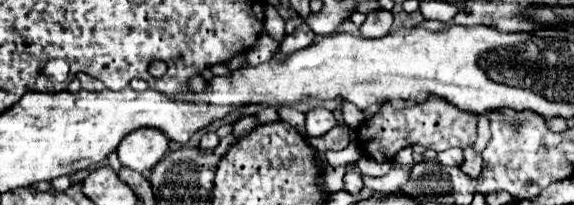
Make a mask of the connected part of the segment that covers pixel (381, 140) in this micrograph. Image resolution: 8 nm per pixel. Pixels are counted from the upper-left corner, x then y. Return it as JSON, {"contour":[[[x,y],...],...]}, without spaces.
{"contour":[[[430,96],[426,104],[414,104],[414,108],[404,110],[396,110],[392,104],[382,104],[382,108],[358,128],[358,144],[362,146],[360,152],[378,164],[390,162],[402,148],[414,144],[442,152],[454,146],[466,148],[474,142],[476,118],[472,118],[468,112],[462,112],[460,108],[454,108],[454,104],[446,104],[446,100],[438,100],[436,96]]]}

